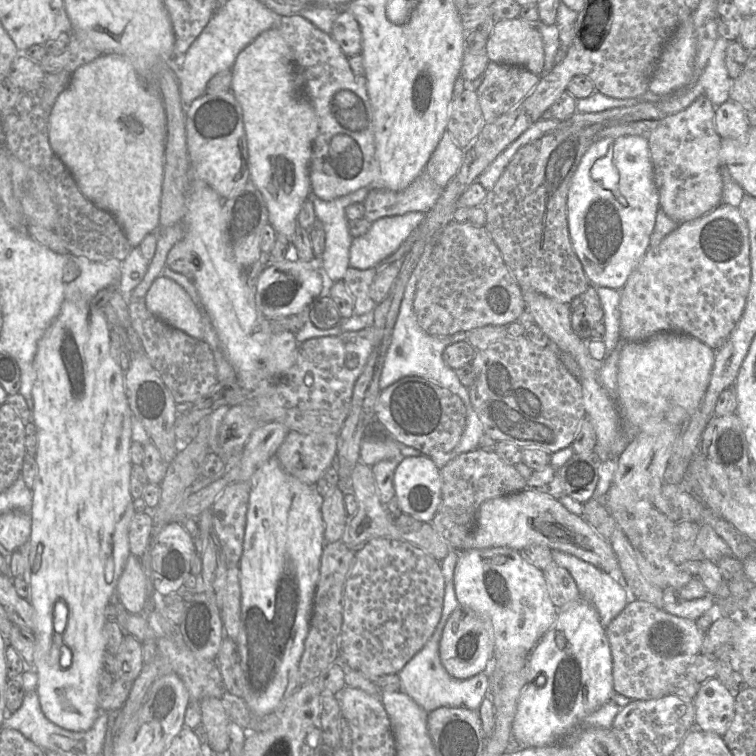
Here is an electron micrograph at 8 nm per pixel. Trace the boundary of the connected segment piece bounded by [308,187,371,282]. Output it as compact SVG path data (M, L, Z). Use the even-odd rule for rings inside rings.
M362 187L331 201L320 199L312 190L308 195L308 199L314 205L316 218L322 222L326 234L325 249L321 259L326 279L329 282L343 280L346 270L350 267L349 253L353 237L348 230L348 219L345 214L345 208L352 203L362 203L366 199L370 190L371 188Z

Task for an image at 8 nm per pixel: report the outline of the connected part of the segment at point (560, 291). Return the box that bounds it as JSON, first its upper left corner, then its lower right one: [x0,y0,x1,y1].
[482,126,593,304]

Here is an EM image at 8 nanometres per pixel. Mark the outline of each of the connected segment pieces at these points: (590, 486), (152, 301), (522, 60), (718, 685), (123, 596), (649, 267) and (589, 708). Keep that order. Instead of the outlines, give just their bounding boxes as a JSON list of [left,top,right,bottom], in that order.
[[558,450,601,503],[144,277,204,340],[486,17,544,75],[693,678,735,736],[116,554,146,614],[620,203,750,352],[512,598,612,748]]

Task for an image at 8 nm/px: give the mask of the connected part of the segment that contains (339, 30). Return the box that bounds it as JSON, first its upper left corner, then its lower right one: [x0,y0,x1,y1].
[330,12,362,57]

